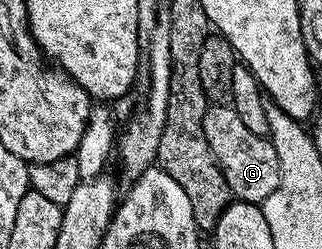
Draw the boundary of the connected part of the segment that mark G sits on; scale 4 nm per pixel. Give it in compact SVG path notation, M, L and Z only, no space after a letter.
M228 104L209 106L203 115L202 124L211 154L217 160L223 178L237 200L246 200L249 204L260 206L271 194L275 194L281 181L279 154L275 154L275 146L268 135L260 136L247 130L239 114Z

